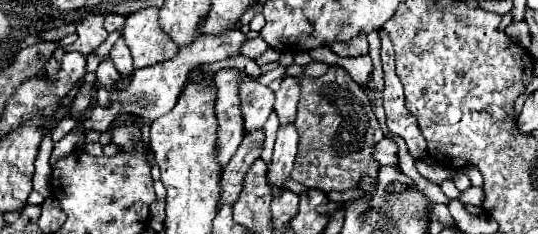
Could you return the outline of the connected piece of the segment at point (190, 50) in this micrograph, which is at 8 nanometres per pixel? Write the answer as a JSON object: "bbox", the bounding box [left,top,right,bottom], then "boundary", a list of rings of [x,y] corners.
{"bbox":[83,30,245,132],"boundary":[[[227,30],[223,34],[213,34],[213,36],[203,34],[191,46],[181,48],[173,60],[167,60],[165,64],[155,64],[153,68],[133,70],[133,76],[131,76],[131,82],[127,84],[127,88],[113,92],[107,108],[103,108],[103,106],[93,108],[93,112],[83,122],[83,130],[85,132],[91,132],[91,130],[107,132],[107,130],[111,130],[117,114],[129,114],[129,116],[135,116],[135,118],[151,124],[153,120],[167,114],[177,104],[177,98],[187,84],[187,74],[191,68],[195,68],[199,64],[214,63],[231,58],[231,56],[239,56],[241,54],[239,48],[243,42],[245,42],[245,34],[241,30]]]}

